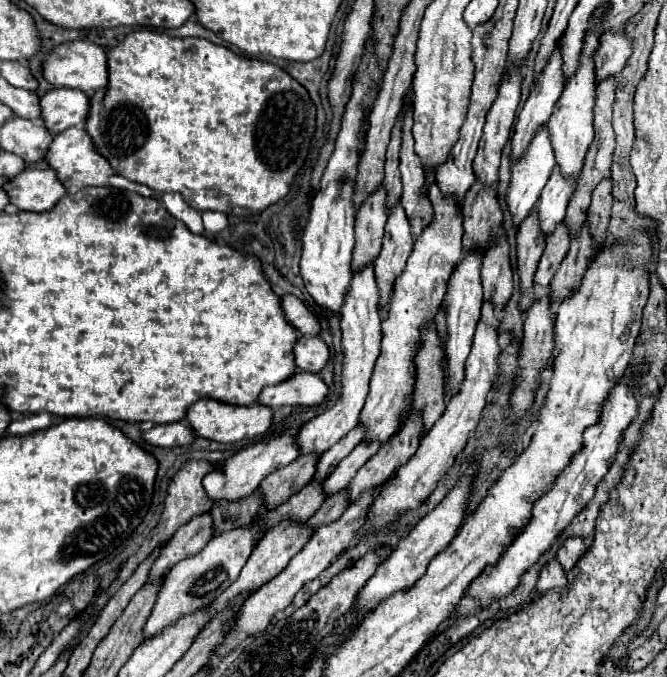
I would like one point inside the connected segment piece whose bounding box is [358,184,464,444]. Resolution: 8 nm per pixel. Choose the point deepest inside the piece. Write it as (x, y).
(418, 292)

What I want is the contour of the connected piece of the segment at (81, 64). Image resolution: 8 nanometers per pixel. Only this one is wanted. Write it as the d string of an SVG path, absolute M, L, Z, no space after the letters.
M74 40L58 46L54 52L48 54L44 60L44 78L54 84L54 86L64 86L64 88L76 88L86 94L92 94L98 88L106 86L106 52L102 46L88 42L88 40Z

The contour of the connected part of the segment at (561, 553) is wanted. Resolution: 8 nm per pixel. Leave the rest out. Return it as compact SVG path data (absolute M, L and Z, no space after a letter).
M572 538L572 540L566 540L562 544L562 548L558 550L556 558L558 562L562 564L562 570L564 572L570 572L574 568L574 564L578 564L578 560L582 558L582 554L586 552L584 548L584 542L580 538Z

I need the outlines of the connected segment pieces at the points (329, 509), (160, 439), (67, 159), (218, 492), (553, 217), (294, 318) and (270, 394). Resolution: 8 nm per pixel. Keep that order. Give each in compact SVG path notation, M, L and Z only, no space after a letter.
M342 490L342 492L334 494L334 496L326 498L322 508L306 522L306 526L316 530L316 528L320 528L324 524L330 524L330 522L334 522L346 510L346 506L348 506L348 498L346 498L346 490Z
M172 422L172 424L158 424L152 430L144 432L144 440L154 446L162 448L174 448L174 446L188 446L194 442L196 436L190 436L190 428L182 422Z
M84 126L68 128L66 132L60 132L54 138L54 142L50 144L46 160L48 160L50 168L54 168L58 172L58 178L70 192L76 192L76 190L82 190L88 186L110 186L108 180L110 180L110 176L114 176L114 168L110 168L110 162L98 152L98 148L94 146L94 142Z
M284 432L282 436L276 436L268 442L256 442L252 446L236 452L228 460L224 460L218 468L214 468L202 480L202 486L208 494L208 498L212 502L222 502L222 500L236 502L240 498L250 496L268 474L272 474L274 470L278 470L278 468L282 468L282 466L286 466L286 464L290 464L292 460L298 458L300 452L298 452L298 446L294 444L294 434L296 432Z
M554 168L550 180L546 182L540 200L538 200L538 214L540 214L540 226L544 234L550 234L554 230L554 226L566 216L566 208L568 202L576 190L578 180L566 180L566 176L562 176L558 172L558 168Z
M286 294L282 296L282 308L286 318L290 320L292 326L296 326L296 330L304 336L318 336L322 326L320 326L320 318L310 312L304 302L300 298L296 298L294 294Z
M298 372L290 380L268 386L262 390L262 396L258 398L260 404L270 408L282 408L282 406L318 406L328 396L326 382L312 372Z

